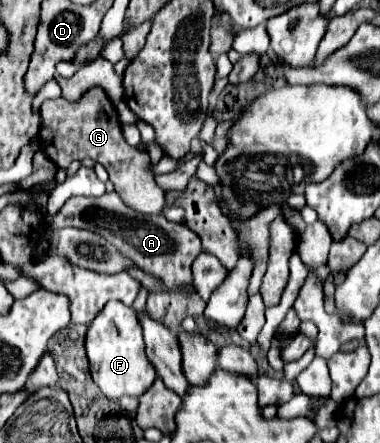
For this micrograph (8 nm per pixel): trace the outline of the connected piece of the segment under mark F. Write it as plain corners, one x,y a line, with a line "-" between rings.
107,302
103,306
89,324
85,348
91,376
109,400
119,400
121,396
141,396
157,378
157,372
145,354
145,340
137,312
123,302

